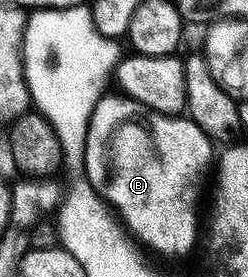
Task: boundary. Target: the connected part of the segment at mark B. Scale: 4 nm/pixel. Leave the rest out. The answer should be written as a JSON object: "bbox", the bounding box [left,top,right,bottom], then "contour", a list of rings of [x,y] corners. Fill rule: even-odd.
{"bbox":[84,93,215,258],"contour":[[[107,93],[98,101],[90,117],[84,155],[85,181],[113,207],[121,225],[139,243],[142,241],[148,249],[155,250],[166,258],[182,258],[193,248],[194,241],[197,238],[199,241],[200,238],[198,205],[202,202],[206,173],[209,170],[211,173],[212,159],[215,157],[212,139],[195,122],[191,122],[189,117],[161,114],[121,93],[113,93]]]}

